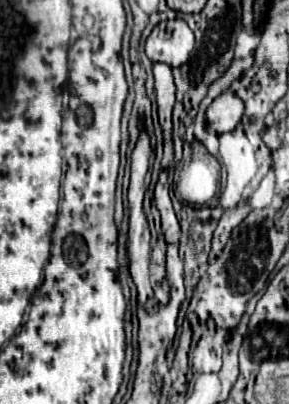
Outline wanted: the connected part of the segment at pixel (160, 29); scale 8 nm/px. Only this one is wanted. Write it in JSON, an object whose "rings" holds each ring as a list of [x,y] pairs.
{"rings":[[[179,18],[159,22],[153,28],[153,32],[145,44],[145,52],[147,52],[149,60],[165,62],[173,68],[185,64],[195,46],[195,38],[189,32],[191,32],[191,28]]]}

